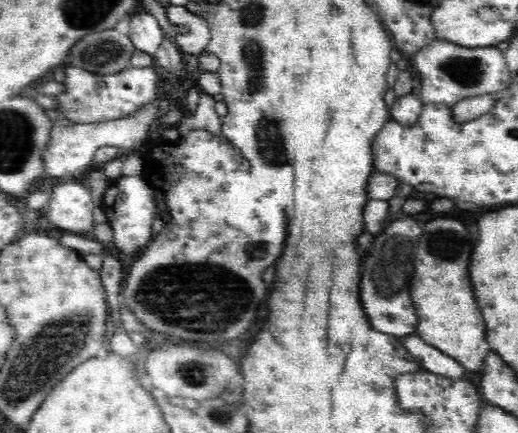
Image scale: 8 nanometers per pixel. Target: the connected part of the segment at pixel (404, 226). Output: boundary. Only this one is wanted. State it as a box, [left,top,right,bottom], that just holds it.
[362,215,420,337]

